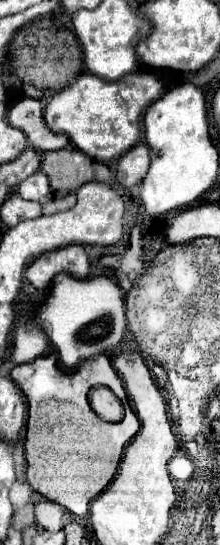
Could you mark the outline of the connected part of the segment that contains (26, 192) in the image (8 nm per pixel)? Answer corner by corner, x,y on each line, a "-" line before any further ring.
35,172
31,174
29,178
25,178
19,188
17,188
17,194
25,200
33,200
33,202
43,202
49,198
51,194
51,186
49,186
49,178
45,172

